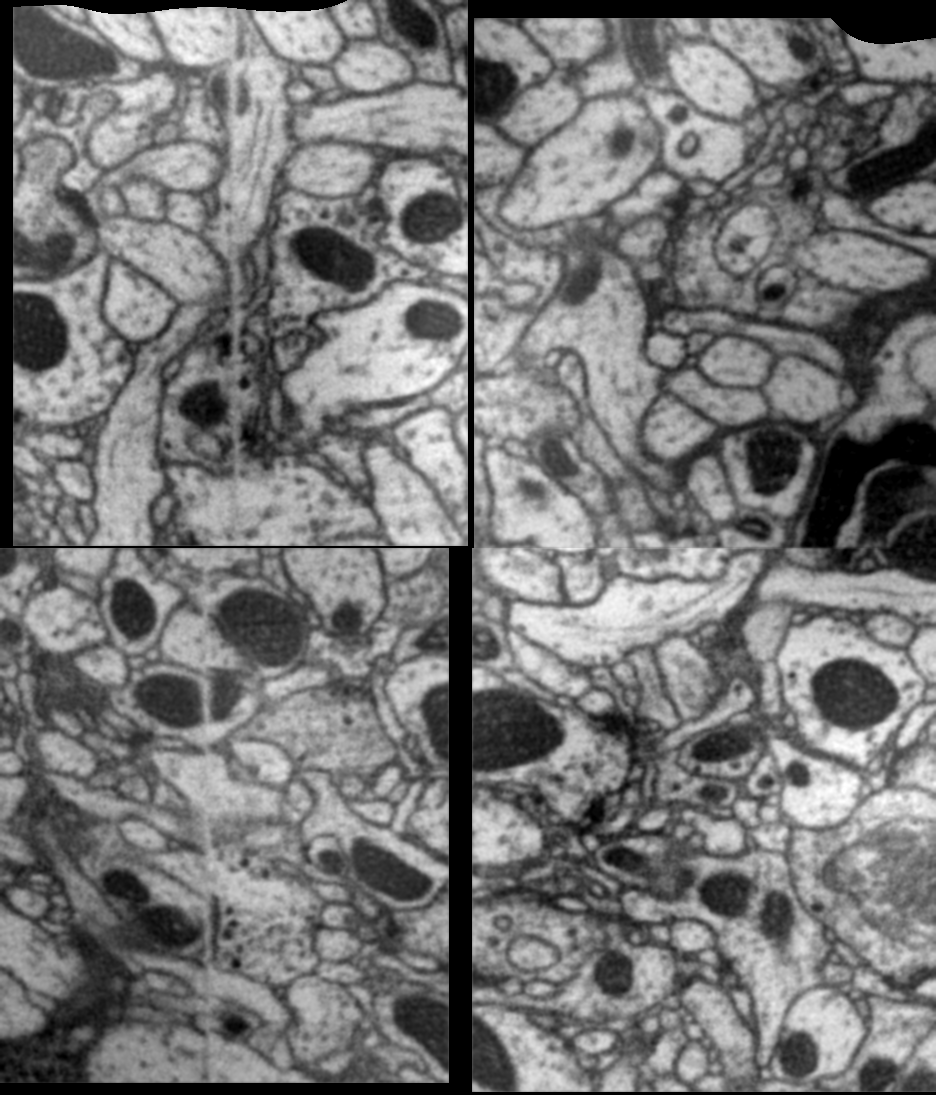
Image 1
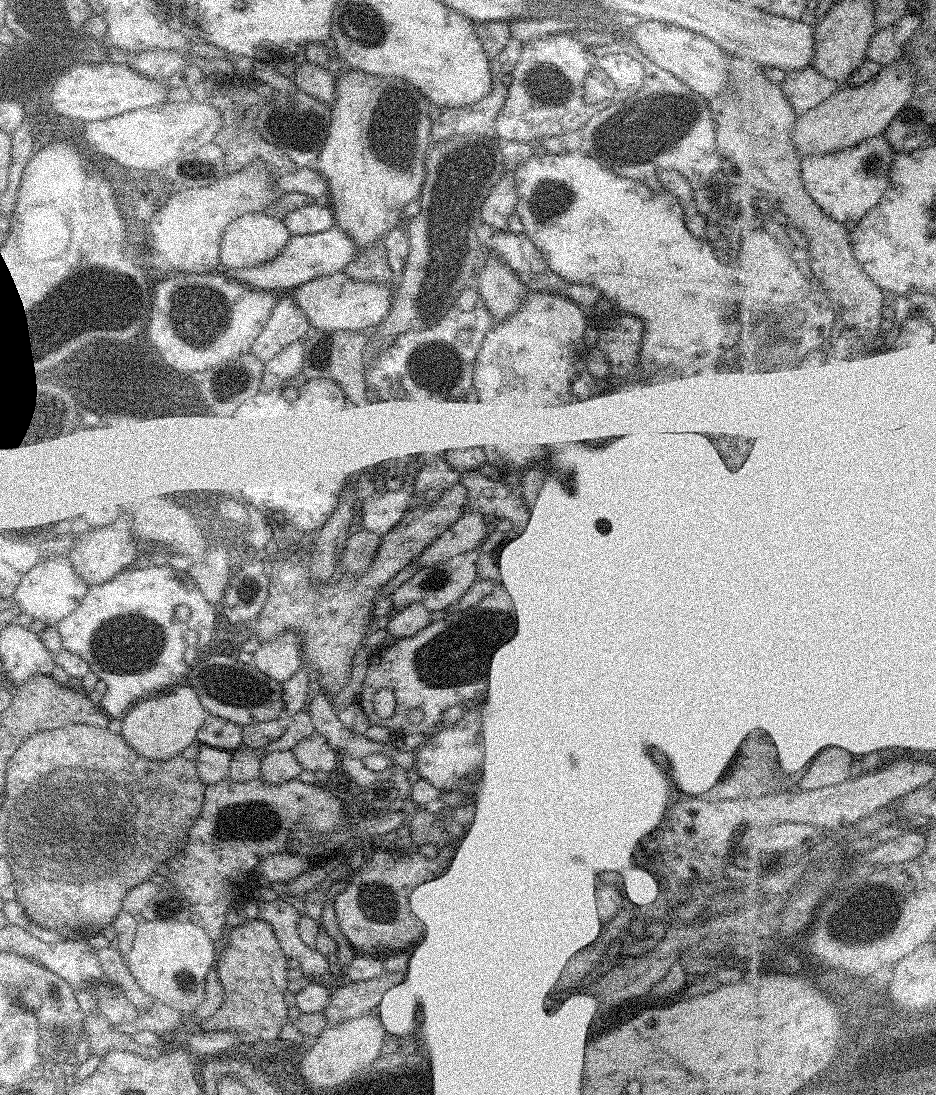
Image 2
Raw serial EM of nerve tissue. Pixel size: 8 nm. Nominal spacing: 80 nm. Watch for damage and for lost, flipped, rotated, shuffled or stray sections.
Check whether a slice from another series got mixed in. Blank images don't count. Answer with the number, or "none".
none

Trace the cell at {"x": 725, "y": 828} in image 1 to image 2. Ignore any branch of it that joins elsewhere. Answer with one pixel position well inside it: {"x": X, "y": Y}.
{"x": 279, "y": 768}

